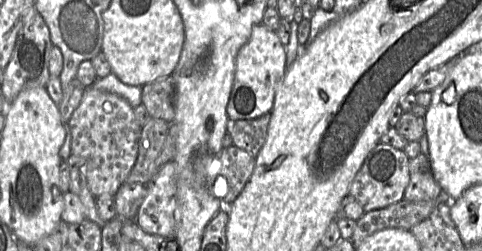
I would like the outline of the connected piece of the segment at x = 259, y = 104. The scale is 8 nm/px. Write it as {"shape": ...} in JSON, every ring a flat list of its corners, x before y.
{"shape":[[256,24,236,56,234,81,227,104,229,119,255,119,270,113,277,88,287,70,286,46,274,30,264,24]]}

